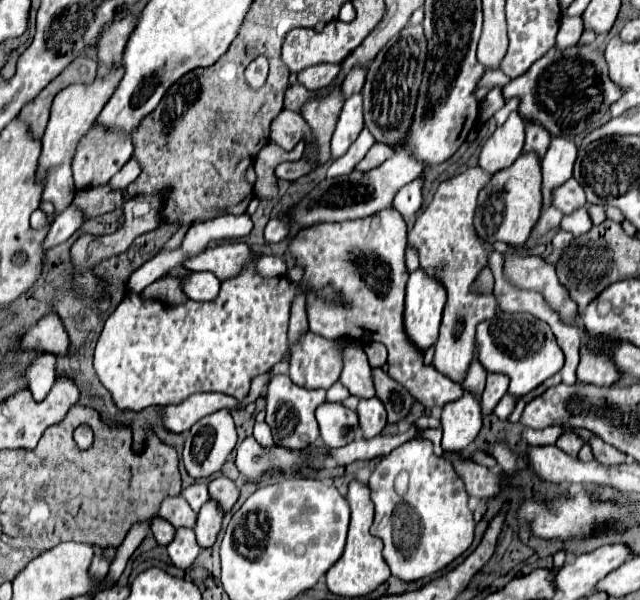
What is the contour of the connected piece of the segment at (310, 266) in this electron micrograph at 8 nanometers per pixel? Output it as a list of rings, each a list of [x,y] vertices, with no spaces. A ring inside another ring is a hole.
[[[387,207],[371,217],[339,221],[339,223],[319,223],[313,227],[301,229],[289,243],[289,253],[295,259],[295,265],[303,269],[303,279],[307,287],[313,287],[313,293],[307,293],[307,315],[309,315],[309,329],[319,333],[321,337],[353,337],[359,341],[379,341],[389,351],[389,377],[401,383],[417,401],[421,401],[427,409],[439,405],[443,407],[449,401],[455,401],[463,395],[463,385],[451,381],[447,375],[437,373],[433,365],[425,365],[423,351],[415,349],[403,329],[403,297],[407,285],[407,265],[405,265],[405,247],[407,247],[407,225],[401,213],[395,207]],[[331,289],[343,299],[339,303],[351,305],[335,305],[335,301],[327,301],[321,291]]]

